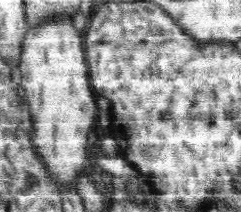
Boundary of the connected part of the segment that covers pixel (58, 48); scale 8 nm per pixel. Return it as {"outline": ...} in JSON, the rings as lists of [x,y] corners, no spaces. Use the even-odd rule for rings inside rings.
{"outline":[[[58,16],[54,20],[46,20],[45,24],[30,27],[22,42],[21,60],[19,68],[21,85],[24,88],[27,107],[30,108],[32,131],[30,132],[30,145],[42,163],[46,164],[48,175],[52,175],[60,185],[74,183],[76,177],[86,167],[88,157],[88,131],[96,117],[96,101],[92,95],[84,49],[82,49],[84,33],[72,24],[70,16]]]}

